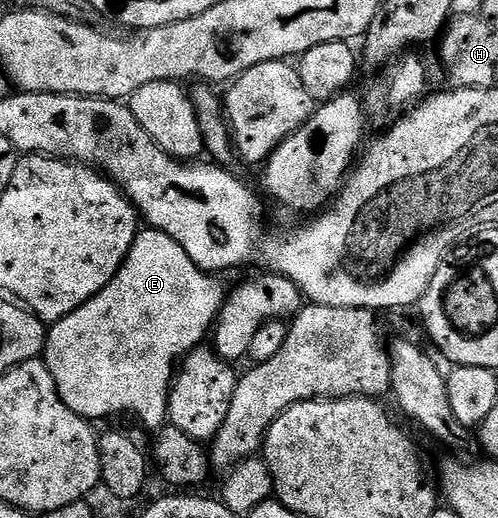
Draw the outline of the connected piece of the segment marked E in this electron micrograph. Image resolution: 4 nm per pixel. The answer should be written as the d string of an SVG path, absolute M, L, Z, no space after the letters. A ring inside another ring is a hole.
M150 228L140 229L139 233L135 235L127 259L121 264L119 271L115 273L115 279L104 290L97 292L97 296L93 296L88 302L81 304L81 308L77 308L69 316L65 316L61 321L54 323L47 331L47 345L44 346L41 357L46 362L53 380L57 384L57 392L64 404L70 410L88 420L107 418L110 414L136 414L143 421L145 429L151 430L150 432L162 430L168 421L167 398L171 394L171 383L177 373L177 363L196 349L202 343L199 341L206 334L208 337L209 331L218 319L220 310L223 309L225 289L223 290L222 284L215 278L218 277L212 276L203 271L197 264L193 264L193 260L189 260L189 256L185 252L185 248L181 248L181 244L177 244L177 240L165 236L165 232Z

